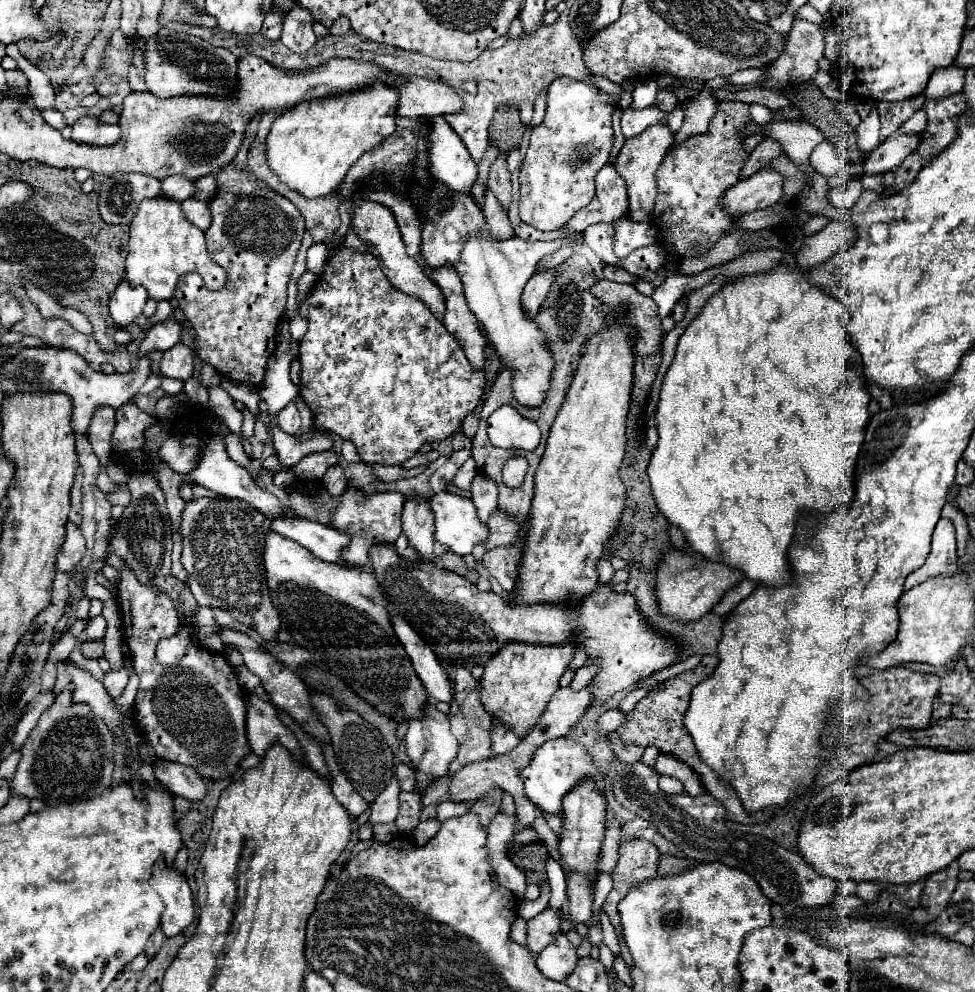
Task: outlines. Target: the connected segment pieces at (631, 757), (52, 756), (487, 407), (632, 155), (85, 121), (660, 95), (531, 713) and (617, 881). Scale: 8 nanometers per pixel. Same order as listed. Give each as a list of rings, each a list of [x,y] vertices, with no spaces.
[[[615,731],[607,737],[607,741],[609,741],[609,747],[615,753],[615,757],[621,759],[623,763],[637,763],[637,761],[641,761],[641,757],[643,757],[643,747],[641,745],[625,745],[625,743],[621,743],[619,735]]]
[[[67,685],[55,703],[39,717],[37,727],[21,749],[21,761],[11,789],[23,797],[39,797],[49,807],[91,799],[113,783],[113,735],[101,717],[87,705],[73,703],[73,685]]]
[[[503,369],[499,373],[499,377],[497,377],[497,381],[495,381],[495,385],[493,385],[493,389],[491,389],[485,405],[483,405],[479,425],[487,425],[489,415],[495,409],[499,409],[501,405],[511,405],[511,407],[515,407],[521,413],[521,405],[513,399],[513,393],[511,393],[511,371],[507,371],[507,369]]]
[[[657,123],[657,125],[647,127],[643,133],[635,135],[631,139],[625,139],[625,145],[623,145],[623,149],[619,151],[619,155],[615,159],[615,169],[627,183],[631,219],[649,219],[651,217],[655,195],[657,195],[655,173],[657,173],[657,167],[661,165],[665,153],[673,145],[673,137],[675,137],[673,131],[665,123]]]
[[[83,115],[75,121],[71,137],[87,145],[115,145],[121,137],[121,127],[101,123],[99,117],[93,115]]]
[[[659,89],[657,91],[655,107],[659,111],[673,111],[677,107],[677,103],[679,103],[679,99],[677,99],[677,95],[673,91],[669,91],[669,89]]]
[[[505,645],[501,653],[485,663],[481,679],[481,703],[491,715],[491,721],[499,721],[519,737],[527,737],[541,719],[547,701],[557,691],[559,679],[569,667],[573,653],[575,645]]]
[[[631,839],[631,841],[621,843],[619,861],[611,873],[613,889],[603,905],[603,911],[609,915],[619,937],[623,937],[623,935],[621,935],[621,921],[619,921],[619,913],[617,913],[617,903],[627,895],[627,891],[633,885],[657,875],[659,857],[661,855],[659,855],[657,847],[649,841]]]

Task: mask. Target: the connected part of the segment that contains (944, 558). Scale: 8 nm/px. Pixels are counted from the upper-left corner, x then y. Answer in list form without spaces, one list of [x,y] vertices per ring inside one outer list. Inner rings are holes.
[[[941,519],[935,527],[933,541],[931,541],[931,553],[925,565],[907,577],[905,589],[921,585],[929,577],[953,575],[957,573],[957,569],[959,565],[957,565],[957,553],[955,553],[955,527],[951,521]]]

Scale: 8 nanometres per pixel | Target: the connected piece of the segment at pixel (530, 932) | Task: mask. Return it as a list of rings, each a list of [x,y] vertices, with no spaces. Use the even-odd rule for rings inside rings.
[[[545,909],[541,915],[527,921],[527,949],[531,953],[541,953],[547,945],[555,941],[555,935],[561,931],[559,913]]]

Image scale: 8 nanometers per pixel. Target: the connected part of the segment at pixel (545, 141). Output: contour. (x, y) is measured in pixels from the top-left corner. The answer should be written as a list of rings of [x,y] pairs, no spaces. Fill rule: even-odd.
[[[555,79],[549,85],[547,113],[539,127],[531,131],[529,147],[519,171],[521,199],[519,199],[519,217],[533,225],[539,231],[553,231],[563,227],[579,209],[589,205],[595,195],[595,175],[603,165],[609,163],[613,147],[613,111],[619,107],[619,97],[603,93],[591,85],[585,85],[577,79]]]

